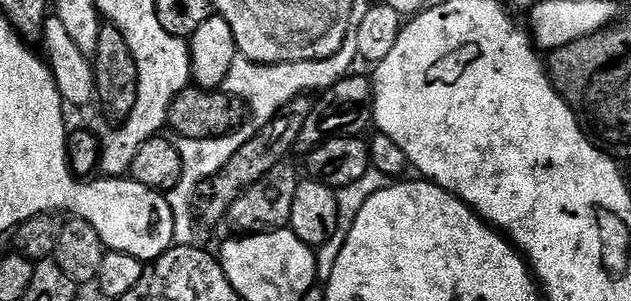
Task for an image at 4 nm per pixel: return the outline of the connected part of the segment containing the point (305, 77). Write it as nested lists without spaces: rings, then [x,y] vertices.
[[[349,32],[342,48],[334,52],[326,60],[310,60],[309,62],[283,62],[277,66],[262,66],[251,62],[250,59],[238,56],[230,68],[223,84],[223,91],[237,98],[244,99],[250,118],[256,121],[255,125],[266,125],[284,107],[294,99],[311,95],[311,90],[323,92],[331,88],[340,78],[347,78],[352,66],[358,62],[358,36],[355,32]]]

